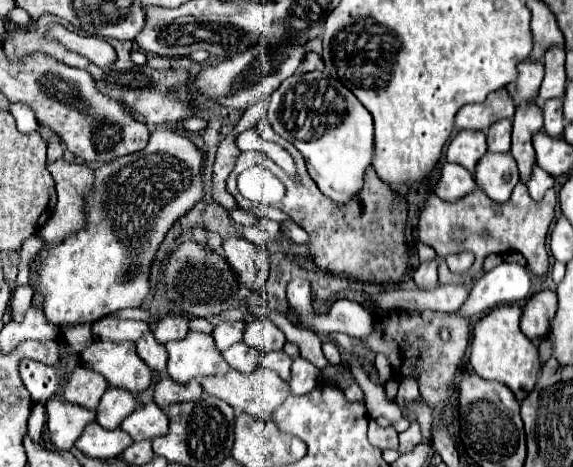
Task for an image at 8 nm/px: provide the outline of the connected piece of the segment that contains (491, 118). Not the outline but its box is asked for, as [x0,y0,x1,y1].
[455,91,507,130]

